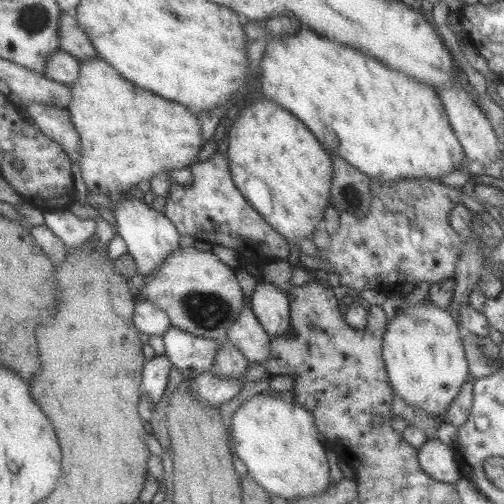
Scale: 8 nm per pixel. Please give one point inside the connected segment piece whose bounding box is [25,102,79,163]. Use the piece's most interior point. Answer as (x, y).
(54, 122)

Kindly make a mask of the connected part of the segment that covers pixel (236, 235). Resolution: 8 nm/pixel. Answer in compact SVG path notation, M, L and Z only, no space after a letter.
M215 151L206 160L191 164L188 168L192 174L191 184L171 183L164 200L165 210L161 213L173 223L182 237L189 236L212 246L223 245L233 249L237 253L239 263L236 268L239 270L245 270L245 264L261 270L269 261L287 261L289 248L285 238L243 198L233 184L227 161L224 155Z

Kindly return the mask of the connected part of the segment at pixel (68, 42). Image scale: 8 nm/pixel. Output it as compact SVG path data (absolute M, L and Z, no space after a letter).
M61 13L58 26L59 50L71 54L77 62L97 57L95 48L83 33L81 26L77 24L75 17Z

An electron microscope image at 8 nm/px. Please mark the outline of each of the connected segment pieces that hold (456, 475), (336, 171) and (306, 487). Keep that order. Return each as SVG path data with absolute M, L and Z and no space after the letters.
M439 439L426 440L417 449L421 470L433 480L451 484L463 476L456 461L456 451L441 443Z
M337 155L332 156L332 168L330 205L355 217L363 217L370 205L371 179Z
M257 393L250 401L239 404L230 417L231 437L233 438L233 453L245 464L249 476L264 488L269 494L276 494L284 499L317 495L329 487L329 466L323 444L317 436L319 431L314 423L313 415L301 405L283 404L274 395Z

